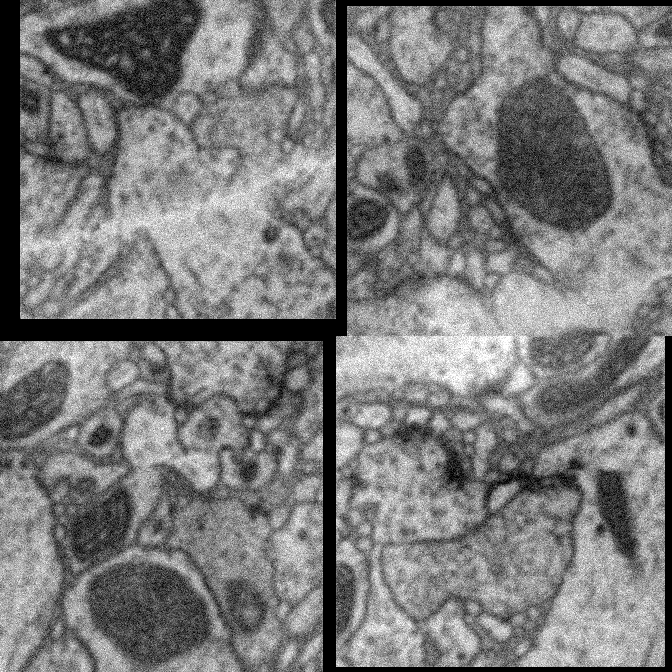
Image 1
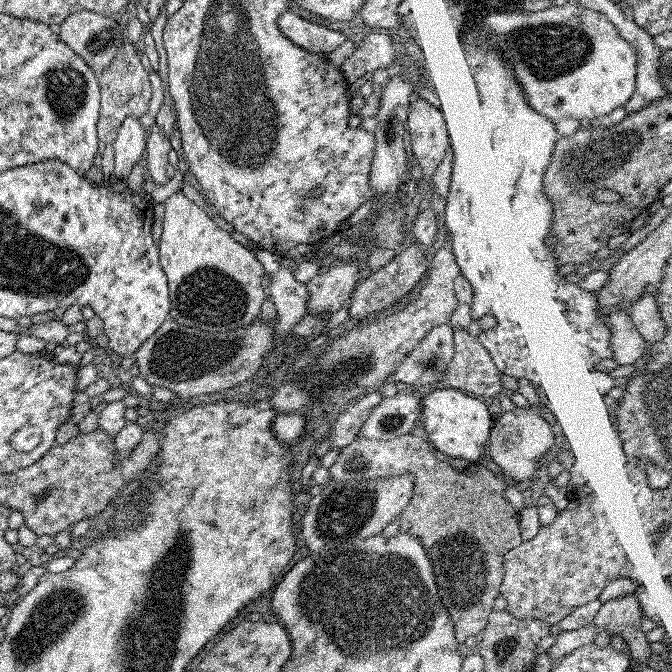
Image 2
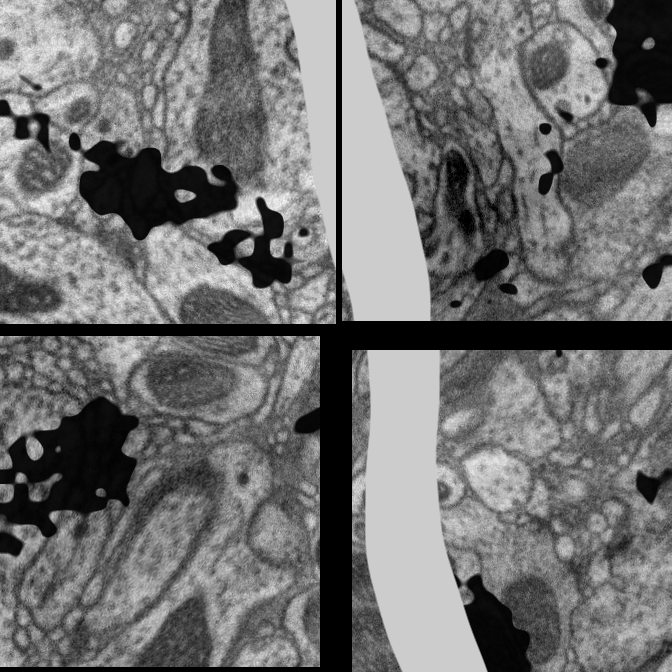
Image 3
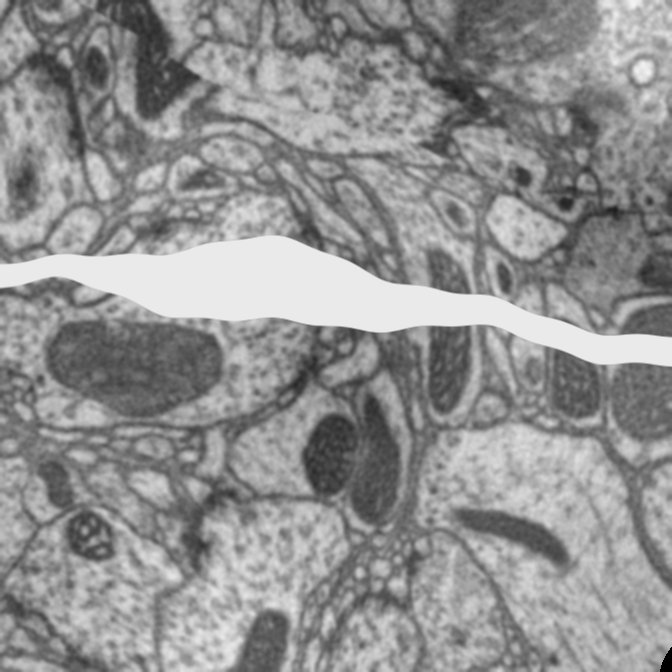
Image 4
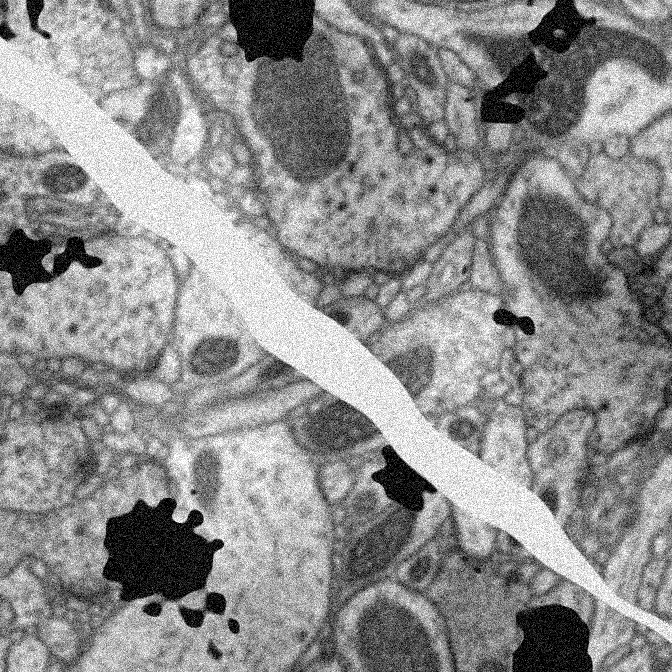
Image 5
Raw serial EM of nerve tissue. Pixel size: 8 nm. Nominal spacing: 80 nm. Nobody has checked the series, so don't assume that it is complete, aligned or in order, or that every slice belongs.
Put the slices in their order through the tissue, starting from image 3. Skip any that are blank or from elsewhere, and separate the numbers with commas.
3, 2, 4, 1, 5

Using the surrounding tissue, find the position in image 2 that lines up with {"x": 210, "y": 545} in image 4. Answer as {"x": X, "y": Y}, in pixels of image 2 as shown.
{"x": 115, "y": 190}

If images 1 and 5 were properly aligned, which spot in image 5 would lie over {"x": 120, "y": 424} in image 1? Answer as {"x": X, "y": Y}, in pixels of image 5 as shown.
{"x": 474, "y": 424}

